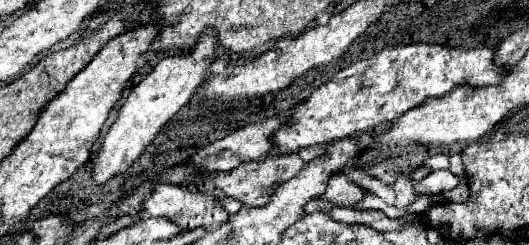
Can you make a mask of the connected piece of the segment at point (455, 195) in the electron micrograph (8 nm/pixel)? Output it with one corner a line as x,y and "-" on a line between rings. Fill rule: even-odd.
461,181
459,187
451,189
451,191
445,191
443,193
443,199
449,199
453,203
467,203
469,201
469,187
467,187
467,181

